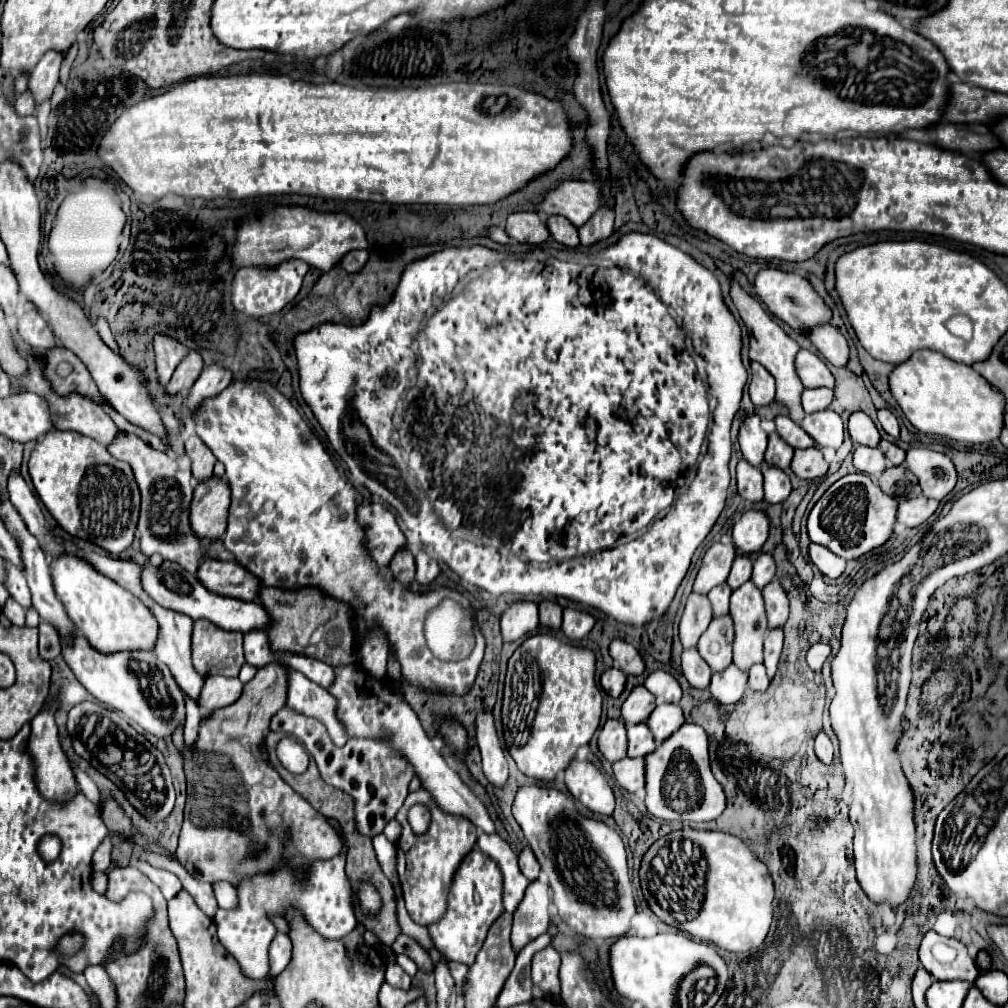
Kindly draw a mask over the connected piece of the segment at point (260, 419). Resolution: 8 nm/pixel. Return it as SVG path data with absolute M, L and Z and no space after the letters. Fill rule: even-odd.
M243 378L243 380L233 380L223 392L211 396L211 398L205 398L197 410L191 414L191 422L195 424L195 432L197 436L211 448L211 452L215 454L215 458L219 462L225 464L225 478L231 486L231 510L229 510L229 526L227 526L227 534L223 536L223 544L225 544L225 538L227 538L227 550L231 550L237 558L237 562L241 566L245 566L247 570L253 570L253 574L257 574L257 578L261 578L261 582L265 582L267 586L285 586L285 588L293 588L293 586L307 586L307 584L313 584L313 586L321 586L321 590L325 590L325 594L333 594L335 598L345 598L345 602L351 604L351 610L353 610L353 630L355 630L355 644L359 646L365 632L373 626L373 624L379 624L385 632L387 632L387 638L391 642L391 648L397 650L397 658L401 662L401 672L403 676L415 684L415 686L423 686L427 690L445 690L445 692L455 692L455 694L465 694L473 680L475 680L475 674L477 674L477 666L481 664L481 658L483 658L483 640L477 638L477 644L473 648L473 652L459 660L459 662L445 662L445 660L439 660L427 646L425 642L425 632L423 632L423 626L425 626L425 616L429 610L433 610L435 606L441 604L441 600L445 598L453 598L455 600L455 592L447 590L447 588L437 588L429 594L413 594L411 590L403 588L397 580L393 580L391 576L391 570L377 570L375 562L369 558L365 546L363 546L363 530L361 526L357 524L357 516L355 516L355 492L353 492L353 486L347 482L347 478L343 474L339 474L339 470L335 468L331 456L325 452L323 444L319 442L319 438L311 432L311 428L303 422L303 418L299 416L299 412L293 408L293 404L275 388L271 386L269 382L265 380L257 380L257 378Z

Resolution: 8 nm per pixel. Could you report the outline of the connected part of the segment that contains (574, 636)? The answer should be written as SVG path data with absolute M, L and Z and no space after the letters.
M567 608L563 612L563 626L561 626L561 632L565 634L565 638L569 640L581 640L583 636L587 636L591 632L595 624L595 618L585 614L585 612L579 612L579 610L571 610Z

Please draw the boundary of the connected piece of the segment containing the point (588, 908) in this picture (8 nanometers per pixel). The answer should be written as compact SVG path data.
M519 788L513 802L513 816L535 852L541 870L549 876L559 918L577 934L591 940L623 936L635 914L635 902L627 874L625 846L619 834L601 822L581 818L573 798L553 788Z

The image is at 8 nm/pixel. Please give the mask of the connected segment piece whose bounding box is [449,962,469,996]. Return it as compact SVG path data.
M451 962L451 976L455 978L455 984L457 984L457 992L459 996L463 996L463 986L465 986L465 980L467 980L467 972L469 972L469 966L461 964L461 962Z

